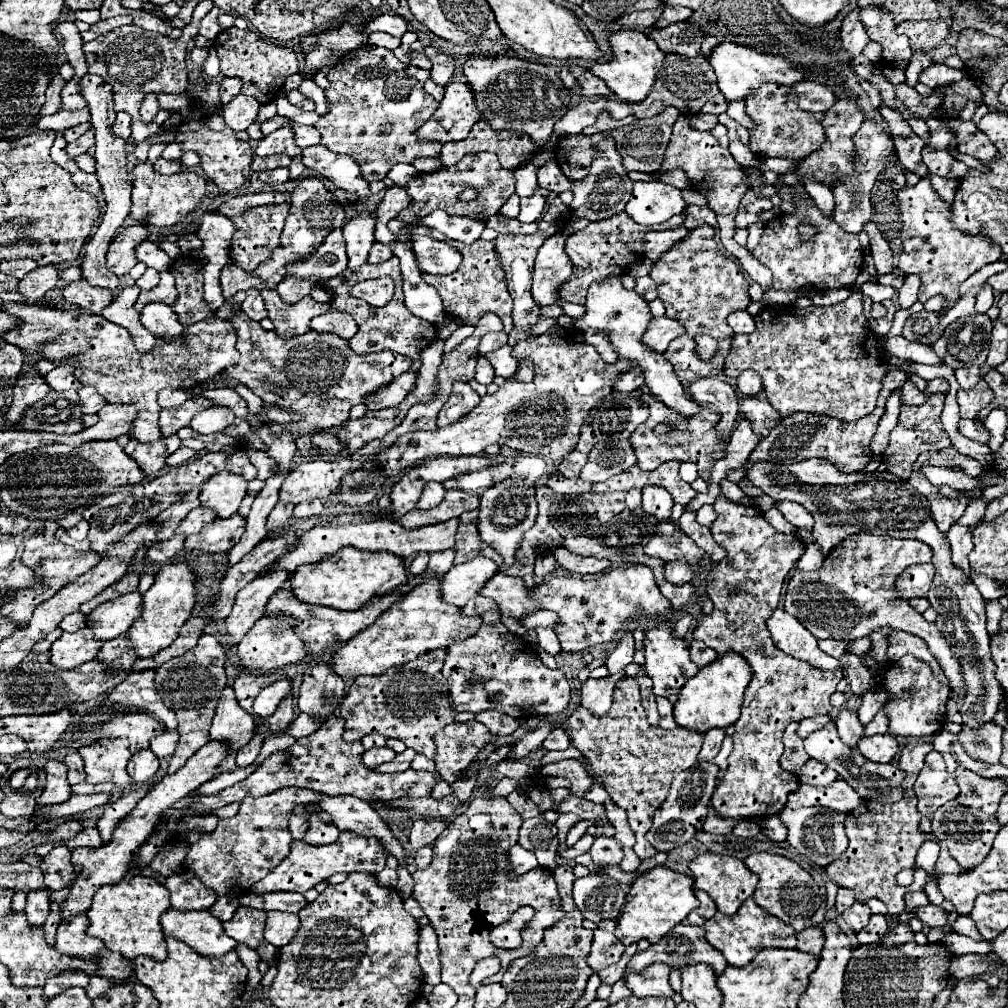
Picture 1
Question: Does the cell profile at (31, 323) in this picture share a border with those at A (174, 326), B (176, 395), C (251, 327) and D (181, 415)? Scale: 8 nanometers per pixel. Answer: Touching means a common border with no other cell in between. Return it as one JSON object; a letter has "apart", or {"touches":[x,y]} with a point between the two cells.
{"A":{"touches":[174,339]},"B":{"touches":[162,388]},"C":{"touches":[234,348]},"D":{"touches":[158,424]}}

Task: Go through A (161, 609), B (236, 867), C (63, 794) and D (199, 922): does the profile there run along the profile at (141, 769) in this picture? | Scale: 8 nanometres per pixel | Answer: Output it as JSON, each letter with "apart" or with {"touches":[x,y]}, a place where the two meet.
{"A":"apart","B":"apart","C":"apart","D":"apart"}

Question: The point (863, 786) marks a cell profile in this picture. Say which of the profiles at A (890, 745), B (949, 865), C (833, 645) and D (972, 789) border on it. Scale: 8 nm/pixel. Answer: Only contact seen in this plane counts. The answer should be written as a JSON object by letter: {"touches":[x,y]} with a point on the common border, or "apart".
{"A":{"touches":[871,760]},"B":{"touches":[901,785]},"C":"apart","D":"apart"}

